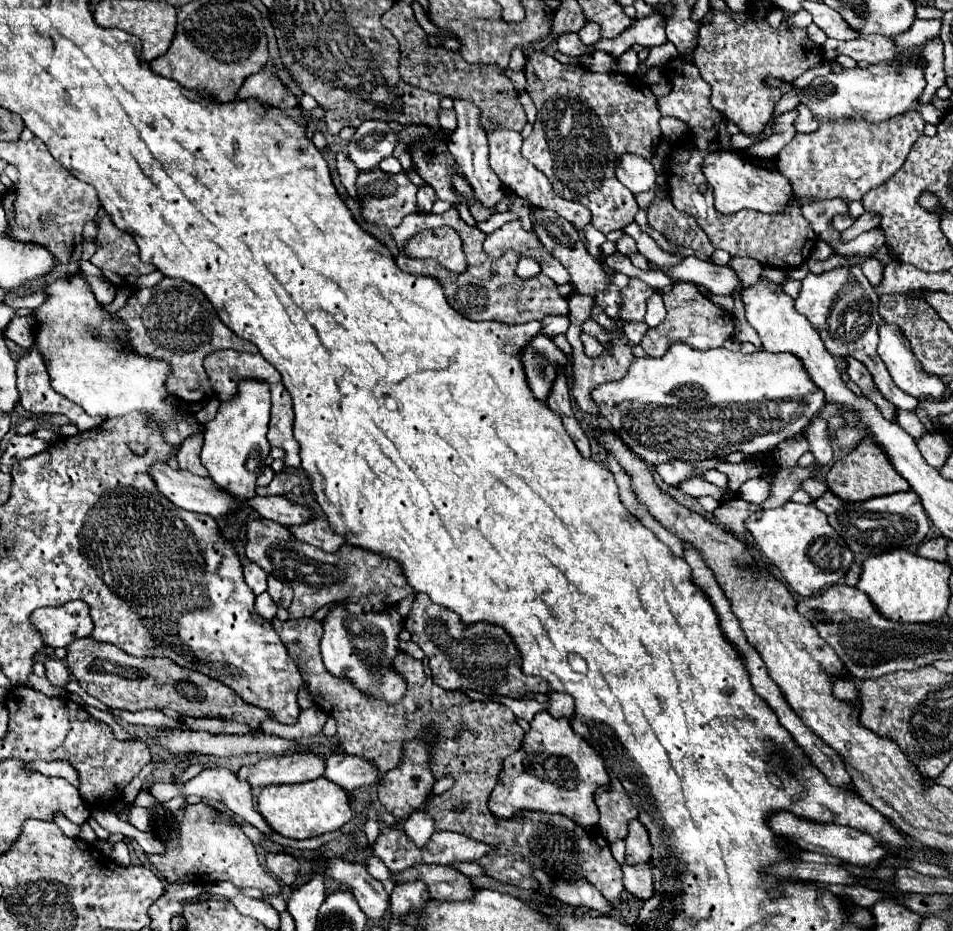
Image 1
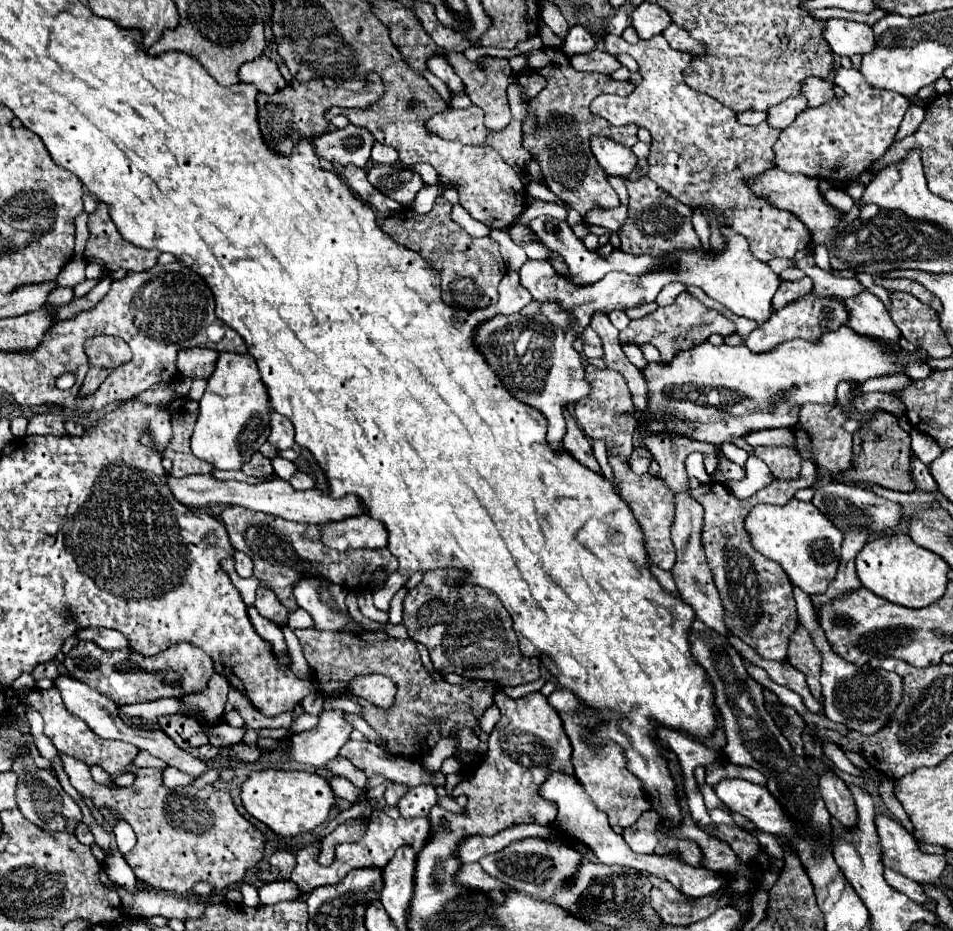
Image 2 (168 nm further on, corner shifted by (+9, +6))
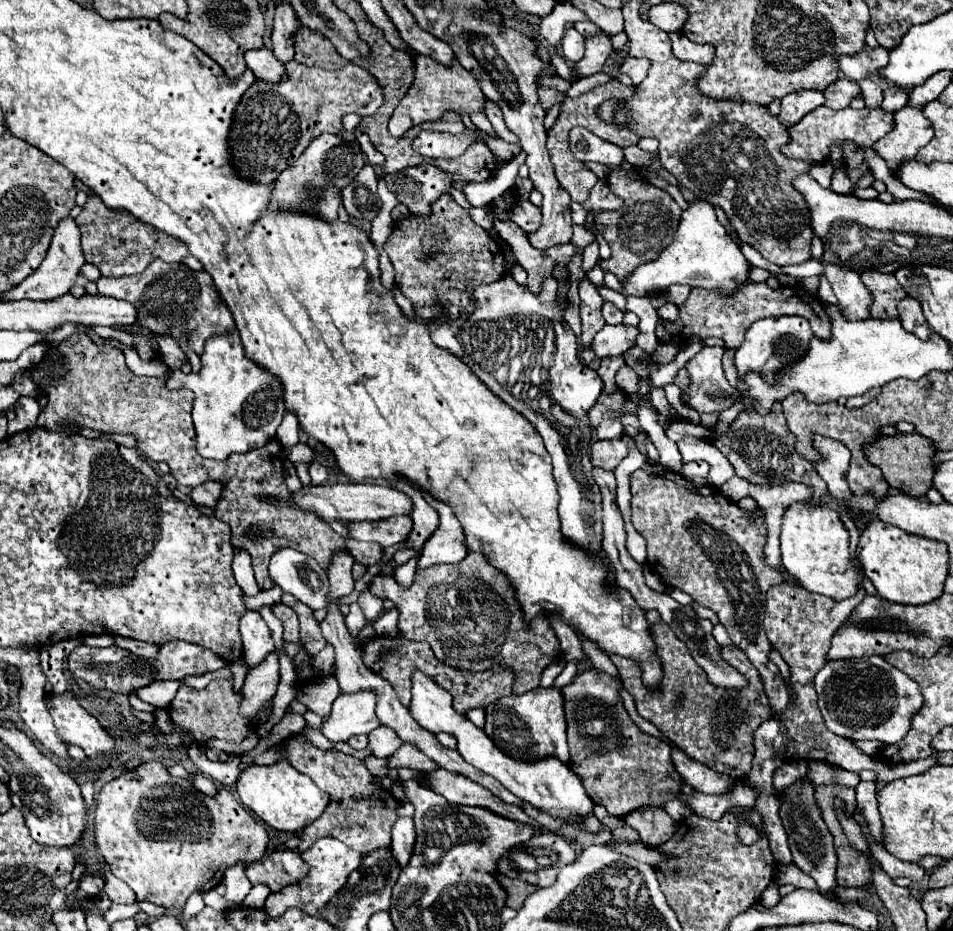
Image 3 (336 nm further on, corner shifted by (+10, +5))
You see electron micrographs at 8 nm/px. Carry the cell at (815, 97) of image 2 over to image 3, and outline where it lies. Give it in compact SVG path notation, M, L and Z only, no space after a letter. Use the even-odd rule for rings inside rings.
M839 77L835 83L831 83L831 87L827 87L825 105L831 109L845 109L855 97L861 97L859 85L847 77Z

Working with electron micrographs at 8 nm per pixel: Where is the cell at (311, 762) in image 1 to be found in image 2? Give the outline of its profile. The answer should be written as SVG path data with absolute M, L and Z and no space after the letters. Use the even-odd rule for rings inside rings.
M322 712L316 728L292 736L288 758L306 766L326 766L348 742L350 732L352 726L344 722L344 712Z

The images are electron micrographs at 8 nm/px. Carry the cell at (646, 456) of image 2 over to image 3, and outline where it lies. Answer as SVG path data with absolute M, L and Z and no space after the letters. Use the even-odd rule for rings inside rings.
M619 435L607 441L595 441L591 447L591 463L593 467L613 471L619 465L619 461L627 455L629 447L635 447L635 441L627 435Z

